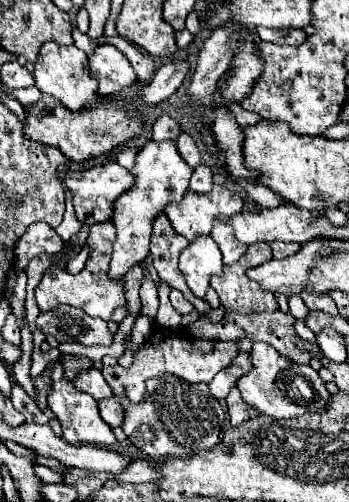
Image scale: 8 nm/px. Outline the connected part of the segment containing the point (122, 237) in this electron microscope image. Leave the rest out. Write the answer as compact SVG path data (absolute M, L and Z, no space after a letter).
M150 140L138 152L132 172L136 174L136 186L134 190L128 190L128 194L122 194L122 198L118 198L112 218L112 222L116 224L116 242L110 262L110 278L120 278L134 264L138 264L148 256L154 220L158 218L158 214L162 214L166 204L170 202L176 204L182 200L182 196L188 192L194 168L190 168L186 160L180 156L174 140L164 140L164 142Z

